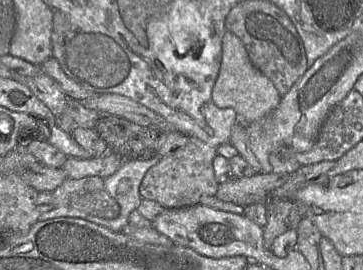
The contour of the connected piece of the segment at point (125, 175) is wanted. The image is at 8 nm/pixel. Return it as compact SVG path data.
M157 154L145 161L124 160L121 167L113 175L104 178L104 190L112 196L120 206L120 213L117 218L104 219L89 215L83 211L69 208L57 207L39 216L39 221L46 221L56 218L71 217L81 218L91 223L106 227L114 232L121 232L122 228L129 223L129 215L137 210L141 201L139 193L140 184L151 167L161 159Z

